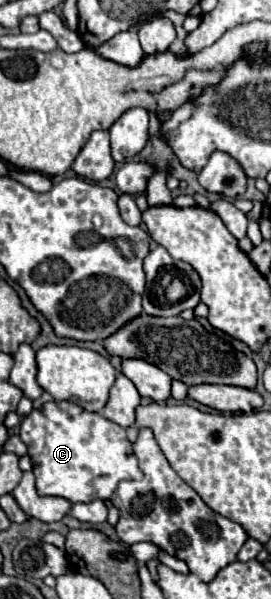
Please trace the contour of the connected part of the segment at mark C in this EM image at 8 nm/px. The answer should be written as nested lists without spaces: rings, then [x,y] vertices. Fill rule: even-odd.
[[[50,401],[26,415],[20,423],[20,439],[28,445],[28,455],[32,459],[32,471],[36,475],[36,487],[40,495],[64,497],[70,503],[88,503],[94,499],[106,501],[118,483],[142,477],[132,445],[126,439],[126,429],[70,401]]]

